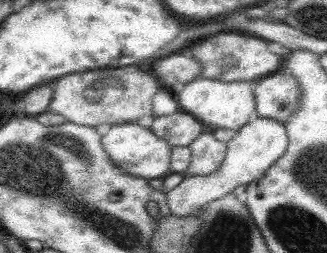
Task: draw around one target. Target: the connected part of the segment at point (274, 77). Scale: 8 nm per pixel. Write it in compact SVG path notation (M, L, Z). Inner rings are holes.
M282 67L278 72L253 82L256 116L285 122L299 105L297 80Z

